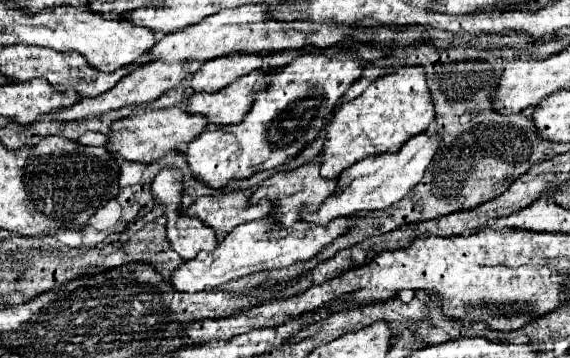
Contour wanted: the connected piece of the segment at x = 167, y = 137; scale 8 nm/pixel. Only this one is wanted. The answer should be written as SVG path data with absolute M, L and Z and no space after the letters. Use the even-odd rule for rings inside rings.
M169 107L169 109L159 109L159 111L135 111L129 117L115 121L111 125L111 135L107 149L111 153L117 153L119 157L127 161L137 161L137 163L153 163L159 157L163 157L171 149L179 149L181 145L191 143L205 127L209 121L201 115L191 115L179 107Z

